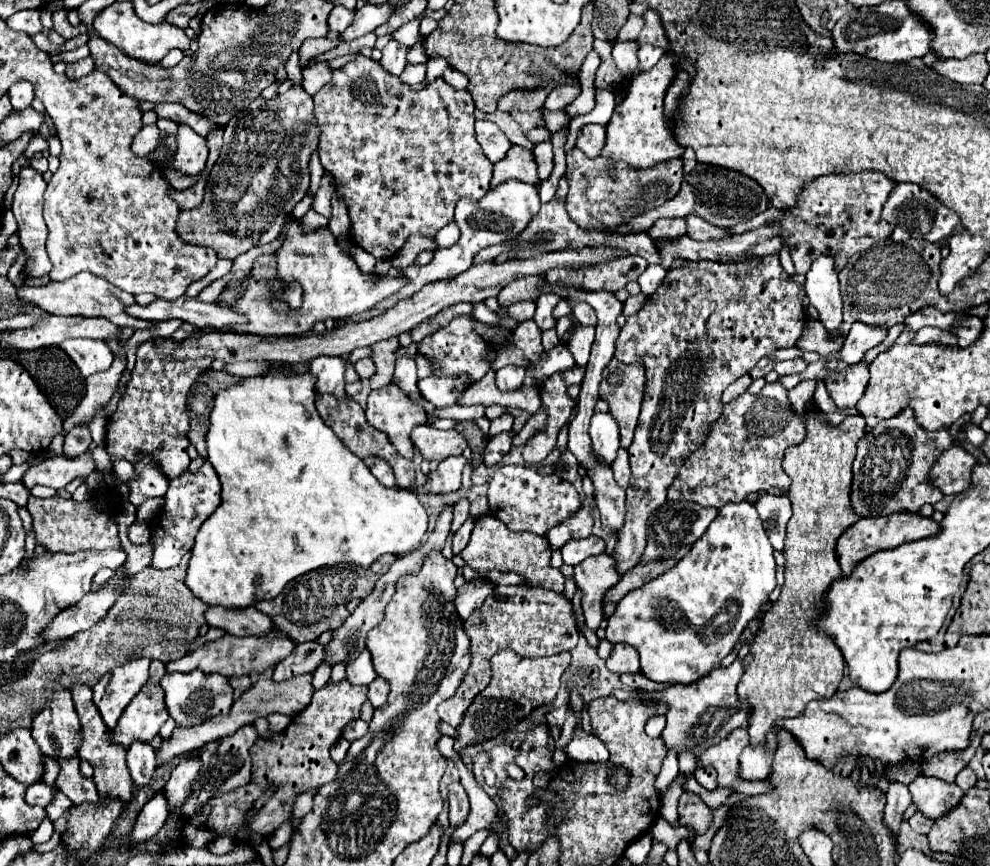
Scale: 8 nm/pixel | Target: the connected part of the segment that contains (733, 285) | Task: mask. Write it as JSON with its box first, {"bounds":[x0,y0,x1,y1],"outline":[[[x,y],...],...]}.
{"bounds":[613,256,806,576],"outline":[[[779,256],[757,258],[751,262],[687,262],[683,268],[671,268],[665,282],[647,300],[647,304],[627,318],[615,342],[615,358],[623,364],[639,362],[645,366],[645,396],[635,438],[629,448],[631,480],[627,486],[627,518],[619,532],[613,558],[623,576],[631,570],[647,546],[647,520],[651,512],[667,500],[667,488],[683,462],[703,446],[711,424],[721,416],[723,390],[745,376],[763,356],[773,356],[781,348],[791,348],[799,340],[806,315],[803,312],[803,288],[789,280]]]}

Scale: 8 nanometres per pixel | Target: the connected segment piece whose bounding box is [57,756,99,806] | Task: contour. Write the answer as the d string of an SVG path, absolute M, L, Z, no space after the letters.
M67 758L67 762L59 762L61 772L57 778L57 788L77 806L83 802L99 802L99 794L95 782L91 778L81 776L79 772L79 758Z

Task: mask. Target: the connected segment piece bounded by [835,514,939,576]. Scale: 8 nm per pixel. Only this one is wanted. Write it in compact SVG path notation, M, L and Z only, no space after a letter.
M891 514L891 516L883 516L883 518L863 518L839 536L837 546L835 546L837 562L843 570L843 576L849 576L853 572L853 568L859 562L863 562L867 556L871 556L879 550L897 548L899 544L905 544L905 542L929 538L931 534L937 534L937 532L939 532L939 524L931 518L921 518L919 514Z

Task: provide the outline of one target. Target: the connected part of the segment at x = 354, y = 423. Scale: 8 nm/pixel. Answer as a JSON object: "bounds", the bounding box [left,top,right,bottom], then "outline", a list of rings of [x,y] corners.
{"bounds":[317,394,415,488],"outline":[[[323,394],[323,396],[317,396],[317,410],[323,418],[323,422],[335,432],[335,436],[353,452],[357,454],[359,458],[367,458],[367,456],[381,456],[385,458],[393,472],[395,472],[395,484],[399,488],[411,488],[413,482],[415,482],[415,468],[413,468],[413,462],[403,458],[389,442],[387,442],[387,436],[385,434],[379,434],[377,430],[371,430],[371,426],[367,426],[367,420],[363,418],[363,408],[351,400],[351,398],[345,398],[345,400],[337,400],[329,394]]]}

